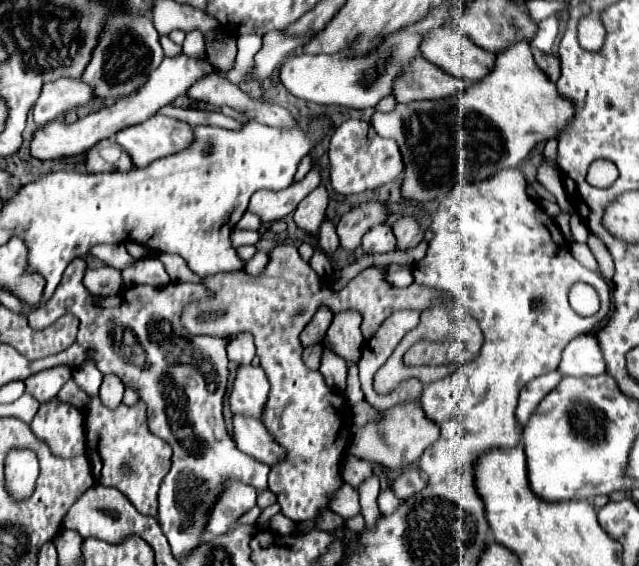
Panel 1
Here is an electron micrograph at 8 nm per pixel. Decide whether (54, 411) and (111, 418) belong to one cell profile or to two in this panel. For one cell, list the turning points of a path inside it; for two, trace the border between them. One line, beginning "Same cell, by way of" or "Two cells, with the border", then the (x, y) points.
Two cells, with the border (55, 398), (62, 404), (73, 405), (75, 409), (78, 409), (83, 414), (84, 428), (86, 429), (86, 454)

